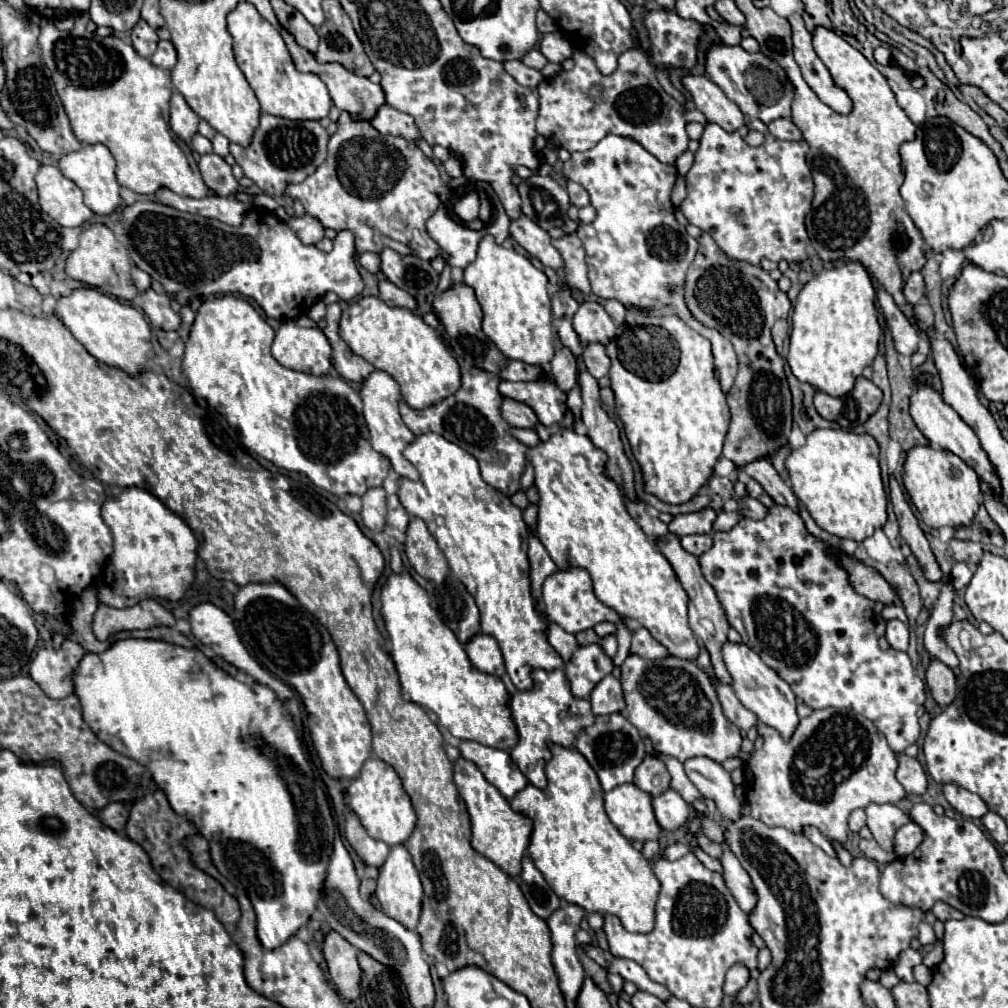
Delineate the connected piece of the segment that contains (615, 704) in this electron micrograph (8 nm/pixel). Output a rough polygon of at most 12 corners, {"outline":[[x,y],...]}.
{"outline":[[610,674],[592,690],[596,716],[626,708],[620,680]]}

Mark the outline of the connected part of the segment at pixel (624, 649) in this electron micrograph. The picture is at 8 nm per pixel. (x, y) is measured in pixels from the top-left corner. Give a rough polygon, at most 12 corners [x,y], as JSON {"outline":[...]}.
{"outline":[[618,624],[618,654],[614,664],[620,668],[630,654],[630,630]]}

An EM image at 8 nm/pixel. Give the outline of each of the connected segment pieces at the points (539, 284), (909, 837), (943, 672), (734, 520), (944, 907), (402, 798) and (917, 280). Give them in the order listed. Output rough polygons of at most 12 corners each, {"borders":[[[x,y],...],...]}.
{"borders":[[[484,236],[464,270],[510,360],[554,356],[548,278]],[[908,822],[894,836],[900,858],[912,854],[924,838],[922,828]],[[932,660],[926,670],[930,694],[946,708],[956,696],[956,678]],[[720,512],[714,530],[726,532],[740,520],[736,512]],[[944,902],[934,904],[932,912],[940,922],[962,920],[962,912]],[[364,762],[344,804],[374,840],[404,844],[416,826],[400,776]],[[912,272],[904,284],[906,300],[916,306],[924,296],[924,278]]]}

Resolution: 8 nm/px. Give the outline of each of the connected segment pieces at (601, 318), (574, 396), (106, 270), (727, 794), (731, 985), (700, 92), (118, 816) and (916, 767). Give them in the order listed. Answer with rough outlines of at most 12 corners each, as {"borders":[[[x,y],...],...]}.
{"borders":[[[598,302],[580,304],[574,330],[582,344],[608,344],[616,326]],[[578,384],[568,392],[568,408],[580,420],[580,388]],[[90,224],[66,274],[108,296],[138,296],[128,250]],[[690,758],[684,770],[724,820],[742,816],[730,772],[710,758]],[[742,964],[732,966],[724,980],[724,994],[734,998],[750,974]],[[706,76],[684,86],[708,122],[734,132],[746,124],[740,108]],[[110,802],[100,812],[100,822],[114,832],[124,832],[128,810]],[[898,756],[898,782],[906,794],[926,792],[926,772],[916,758]]]}

